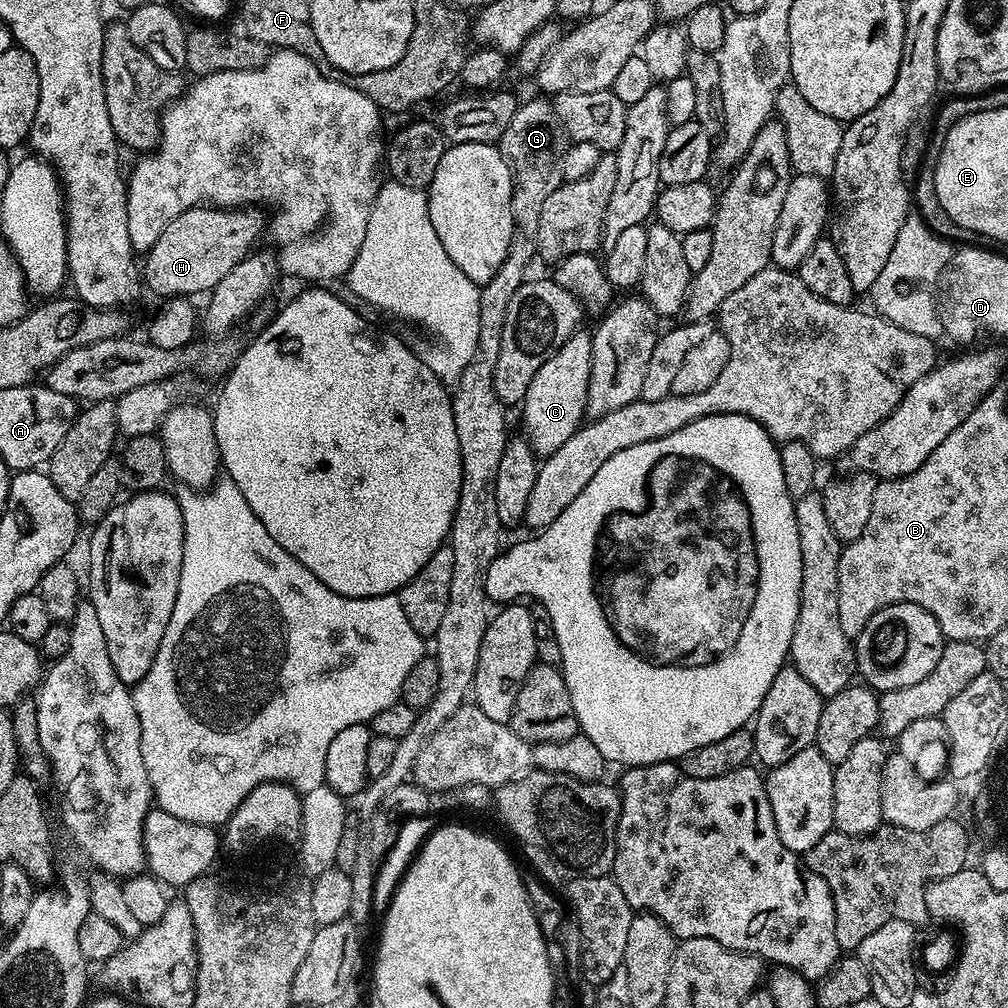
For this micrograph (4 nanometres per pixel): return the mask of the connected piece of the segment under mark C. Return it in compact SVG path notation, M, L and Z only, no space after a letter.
M577 330L573 336L566 338L566 342L562 342L557 352L542 362L542 366L538 366L538 374L530 378L530 386L522 401L522 435L537 457L554 454L554 450L563 446L566 438L573 436L581 424L585 423L591 357L591 335L587 331L584 333L584 330Z

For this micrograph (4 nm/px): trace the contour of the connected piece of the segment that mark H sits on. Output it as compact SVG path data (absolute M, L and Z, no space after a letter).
M201 206L178 214L178 218L174 218L174 222L170 222L170 226L166 226L166 230L162 230L162 234L158 234L158 242L154 242L154 246L149 248L143 257L142 280L147 291L149 288L154 295L164 296L160 298L177 296L192 298L195 297L195 292L211 293L212 288L218 286L218 282L222 282L222 278L226 278L226 274L230 274L230 270L234 270L234 266L238 266L238 262L242 262L245 256L253 251L252 243L259 238L260 231L263 228L265 231L266 228L266 216L263 214L265 215L256 206L243 208Z

